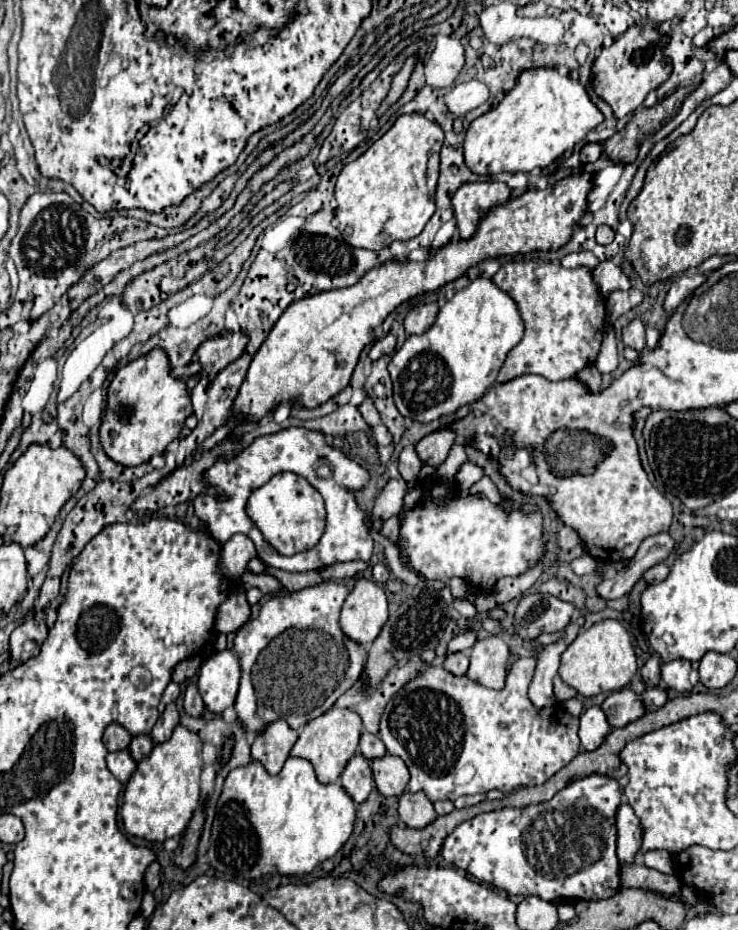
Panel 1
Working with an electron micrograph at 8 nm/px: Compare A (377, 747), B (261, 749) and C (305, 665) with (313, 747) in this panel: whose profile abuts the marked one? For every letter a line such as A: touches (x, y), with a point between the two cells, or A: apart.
A: touches (359, 740)
B: touches (294, 743)
C: touches (315, 716)

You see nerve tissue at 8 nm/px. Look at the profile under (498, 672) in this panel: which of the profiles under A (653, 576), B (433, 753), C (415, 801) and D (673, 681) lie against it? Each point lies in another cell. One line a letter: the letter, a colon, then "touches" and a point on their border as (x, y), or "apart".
A: apart
B: touches (488, 686)
C: apart
D: apart

